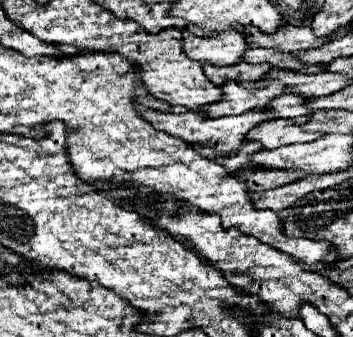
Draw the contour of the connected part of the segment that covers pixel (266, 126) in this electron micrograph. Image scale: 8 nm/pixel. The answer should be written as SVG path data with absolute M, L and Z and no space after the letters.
M274 119L260 123L248 131L248 141L260 143L264 149L276 149L290 143L304 143L318 139L320 133L306 133L300 125L290 125L288 119Z

